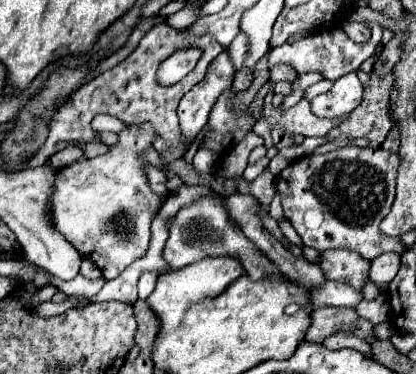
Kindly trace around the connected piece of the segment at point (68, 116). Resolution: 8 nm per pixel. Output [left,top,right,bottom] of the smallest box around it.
[27,22,223,166]

